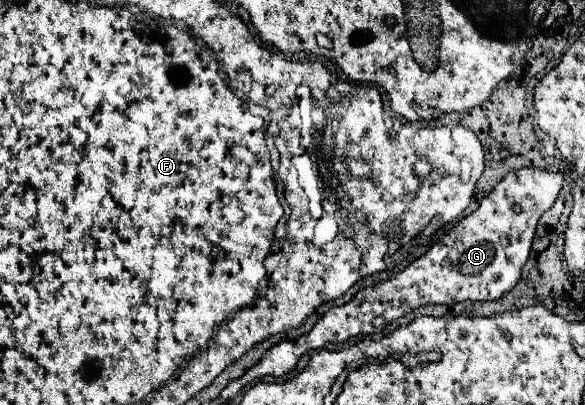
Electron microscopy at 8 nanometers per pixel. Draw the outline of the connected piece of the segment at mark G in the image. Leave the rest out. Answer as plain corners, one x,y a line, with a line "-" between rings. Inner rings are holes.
524,167
524,169
512,169
510,173
504,175
504,179
480,201
480,207
470,213
468,217
464,217
458,225
454,225
440,241
440,245
432,245
428,249
428,253
424,253
420,259
412,261
404,271
400,271
398,275
390,277
388,281
380,281
372,287
366,287
362,291
358,291
354,295
352,301
348,301
342,307
332,307
326,315
322,315
316,325
312,327
310,333
306,333
304,337
296,337
292,341
280,341
278,345
274,345
272,349
268,349
264,353
264,357
248,369
248,383
272,375
272,377
282,377
284,373
288,373
290,369
294,369
294,363
308,351
308,349
320,349
326,343
344,343
346,339
350,339
352,335
372,335
383,330
390,324
390,321
408,315
408,311
422,307
422,305
456,305
462,301
496,301
500,299
504,293
508,293
512,287
516,287
516,283
520,281
522,269
528,261
530,255
530,247
532,247
532,239
536,233
536,223
538,219
554,205
560,189
562,189
562,181
564,181
564,173
558,171
542,171
542,169
534,169
534,167
-
382,317
381,325
375,324
374,319

